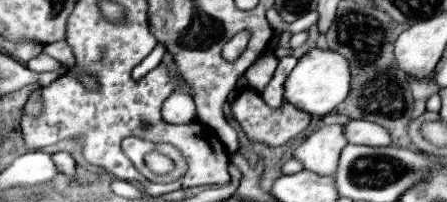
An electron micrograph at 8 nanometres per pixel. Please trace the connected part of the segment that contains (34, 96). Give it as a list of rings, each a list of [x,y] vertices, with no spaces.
[[[35,89],[31,95],[29,95],[29,101],[25,103],[25,111],[27,111],[27,115],[31,115],[31,117],[37,117],[37,115],[41,115],[41,89]]]

